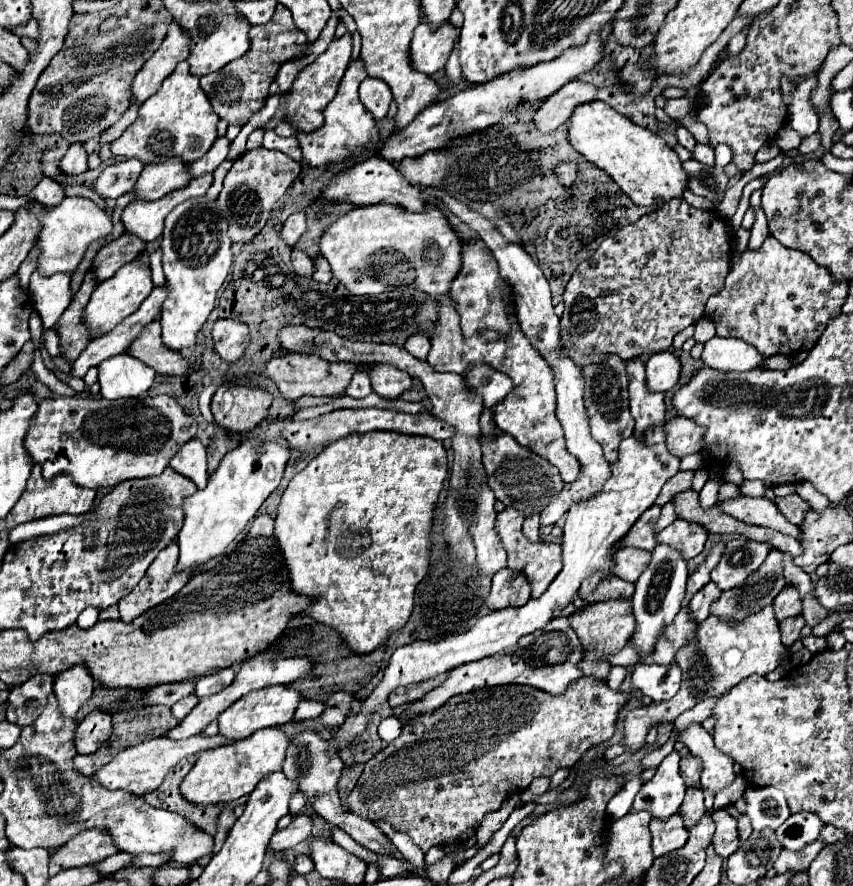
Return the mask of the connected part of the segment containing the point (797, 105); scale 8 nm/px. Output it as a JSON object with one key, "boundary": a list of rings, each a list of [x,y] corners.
{"boundary":[[[817,75],[803,79],[797,87],[789,79],[783,79],[781,83],[783,83],[783,99],[789,107],[789,125],[801,137],[809,137],[813,133],[817,133],[819,115],[815,113],[811,101],[809,101],[809,93],[817,85]]]}

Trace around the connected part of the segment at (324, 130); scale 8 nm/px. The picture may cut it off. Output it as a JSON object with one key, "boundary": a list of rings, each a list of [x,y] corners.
{"boundary":[[[355,59],[349,63],[339,89],[333,97],[333,101],[323,109],[323,125],[311,133],[305,131],[295,131],[295,127],[291,127],[291,123],[279,123],[275,127],[275,133],[279,133],[281,137],[295,137],[301,145],[303,151],[303,163],[317,169],[317,167],[325,167],[325,165],[335,165],[335,163],[343,163],[347,161],[357,149],[367,149],[367,151],[377,151],[379,149],[379,129],[375,125],[373,115],[369,115],[369,111],[363,107],[363,103],[357,97],[357,87],[361,85],[361,81],[367,77],[365,73],[365,63],[363,59]]]}

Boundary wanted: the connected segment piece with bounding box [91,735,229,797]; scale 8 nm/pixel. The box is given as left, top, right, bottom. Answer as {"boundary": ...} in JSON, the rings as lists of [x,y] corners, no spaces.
{"boundary":[[[195,735],[195,737],[189,737],[189,739],[181,739],[181,741],[171,741],[171,739],[151,739],[151,741],[145,741],[145,743],[139,743],[135,747],[127,747],[123,751],[119,751],[119,755],[115,755],[113,761],[109,761],[107,765],[103,765],[101,769],[97,769],[91,779],[95,779],[97,783],[101,783],[103,787],[109,787],[109,789],[123,789],[123,791],[129,791],[133,795],[145,795],[149,791],[155,791],[165,775],[185,757],[189,755],[195,755],[195,753],[201,753],[201,751],[207,751],[207,749],[215,749],[223,743],[229,743],[227,739],[223,739],[221,735],[215,735],[215,737],[205,737],[205,735]]]}

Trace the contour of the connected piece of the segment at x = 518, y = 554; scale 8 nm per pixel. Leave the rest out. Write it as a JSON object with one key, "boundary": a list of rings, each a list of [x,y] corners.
{"boundary":[[[503,509],[501,513],[497,513],[497,521],[495,521],[495,529],[497,535],[507,551],[507,567],[511,567],[511,571],[519,571],[521,575],[527,575],[527,581],[531,583],[531,597],[541,597],[541,593],[549,587],[549,583],[557,577],[557,573],[561,571],[561,545],[557,543],[529,543],[525,539],[525,535],[521,533],[521,525],[523,525],[523,515],[519,515],[519,511],[513,509]]]}

